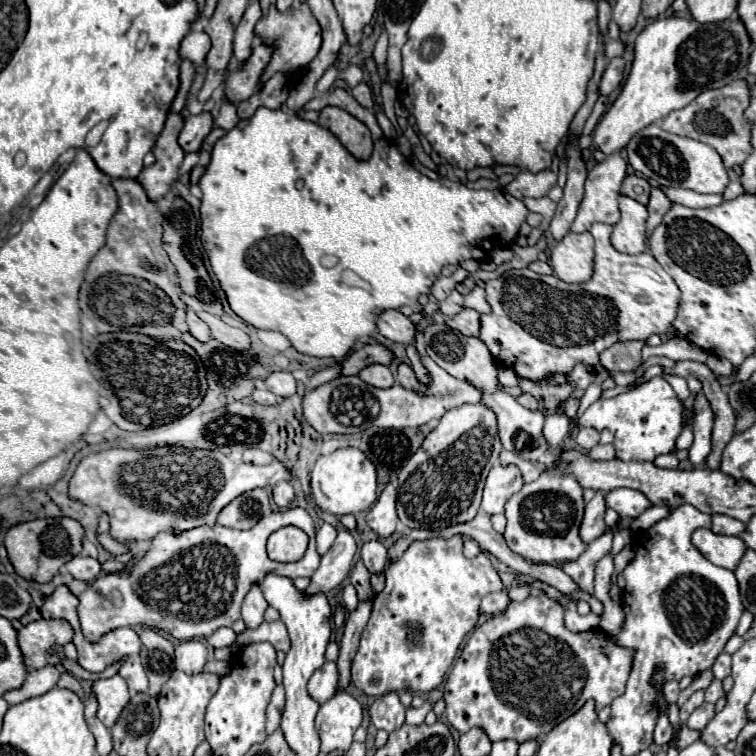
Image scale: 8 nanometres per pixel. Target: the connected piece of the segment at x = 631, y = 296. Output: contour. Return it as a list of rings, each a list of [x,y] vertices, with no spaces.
[[[592,225],[594,237],[594,272],[582,285],[568,285],[554,275],[538,275],[530,269],[510,269],[502,277],[486,283],[486,299],[492,315],[482,315],[480,339],[490,349],[496,365],[510,367],[518,377],[528,377],[534,383],[546,379],[548,373],[570,373],[578,363],[598,365],[598,355],[616,341],[644,341],[654,333],[668,333],[680,303],[680,289],[674,279],[648,253],[622,255],[610,245],[610,225]]]

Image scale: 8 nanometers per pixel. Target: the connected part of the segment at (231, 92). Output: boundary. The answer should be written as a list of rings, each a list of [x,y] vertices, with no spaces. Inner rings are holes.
[[[260,43],[258,47],[254,47],[246,65],[242,69],[234,71],[226,83],[226,95],[230,97],[230,101],[240,103],[258,89],[262,73],[272,59],[272,53],[274,53],[274,47],[270,47],[270,45]]]

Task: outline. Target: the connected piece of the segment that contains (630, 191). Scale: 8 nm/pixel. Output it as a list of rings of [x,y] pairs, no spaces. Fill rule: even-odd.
[[[628,175],[628,177],[622,181],[620,193],[626,195],[626,197],[636,199],[636,201],[642,203],[642,205],[646,205],[646,203],[648,203],[648,195],[650,195],[650,185],[648,185],[648,181],[646,181],[644,177]]]

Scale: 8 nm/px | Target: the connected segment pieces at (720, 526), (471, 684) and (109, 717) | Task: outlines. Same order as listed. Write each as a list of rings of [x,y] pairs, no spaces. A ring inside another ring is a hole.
[[[714,515],[712,517],[712,531],[720,535],[740,535],[746,529],[746,525],[738,519],[732,519],[728,515]]]
[[[544,595],[528,597],[522,603],[512,601],[504,613],[486,619],[474,629],[474,633],[470,633],[462,655],[452,665],[444,685],[446,719],[460,733],[466,733],[472,727],[482,727],[492,741],[514,739],[522,743],[528,739],[540,739],[560,721],[574,715],[588,699],[594,699],[596,709],[600,711],[620,697],[626,689],[634,653],[634,649],[618,645],[600,627],[584,633],[568,631],[564,625],[564,611],[556,601]]]
[[[114,675],[110,679],[98,679],[92,683],[92,693],[98,699],[98,719],[106,727],[112,727],[130,699],[126,681],[120,675]]]

